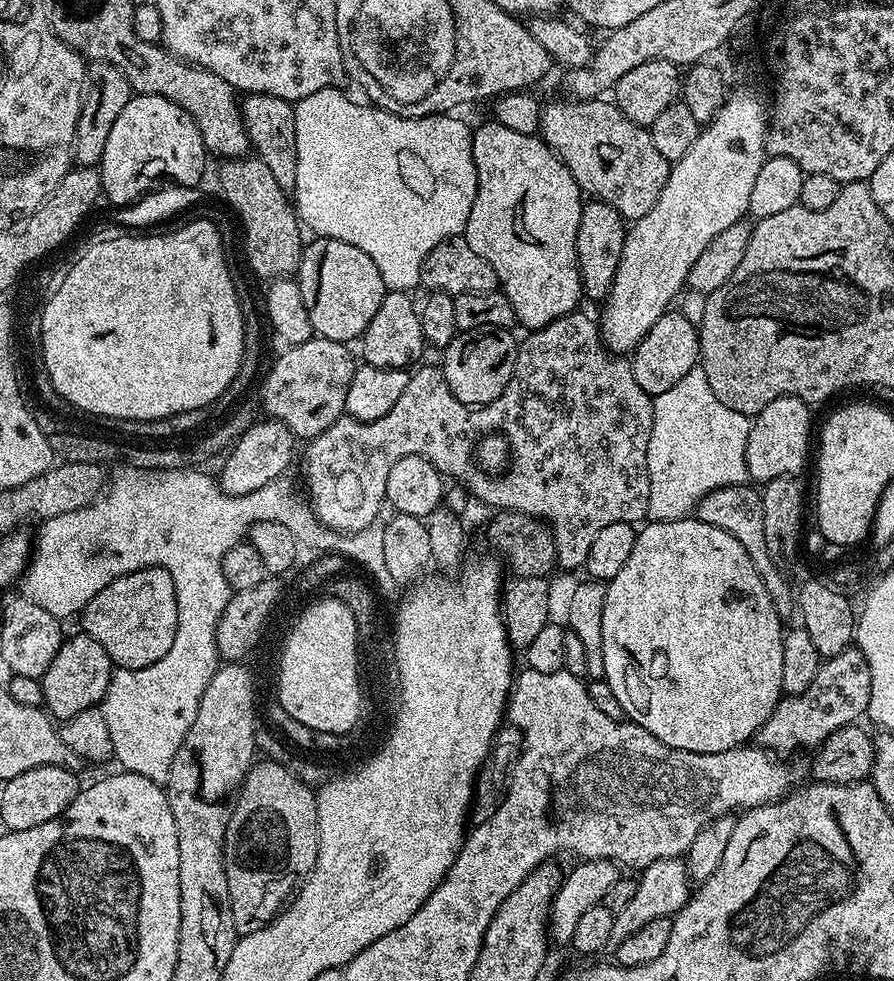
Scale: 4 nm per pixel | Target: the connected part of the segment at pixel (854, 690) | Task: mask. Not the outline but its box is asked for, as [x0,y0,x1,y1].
[756,646,870,753]

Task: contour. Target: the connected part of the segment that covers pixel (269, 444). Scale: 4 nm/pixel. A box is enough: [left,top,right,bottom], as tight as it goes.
[218,418,298,496]

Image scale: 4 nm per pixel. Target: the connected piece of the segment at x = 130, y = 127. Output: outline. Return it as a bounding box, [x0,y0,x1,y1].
[98,95,206,206]

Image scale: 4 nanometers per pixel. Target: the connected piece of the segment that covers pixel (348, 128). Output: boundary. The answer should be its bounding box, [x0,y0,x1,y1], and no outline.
[294,86,476,292]

